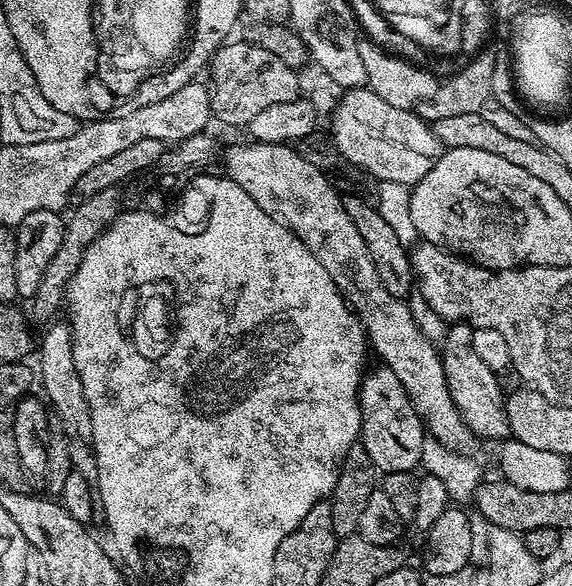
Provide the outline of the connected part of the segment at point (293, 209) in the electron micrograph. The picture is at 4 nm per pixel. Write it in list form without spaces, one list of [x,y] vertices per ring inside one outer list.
[[[246,142],[228,149],[226,178],[241,185],[264,213],[282,220],[325,265],[347,306],[359,318],[370,350],[374,354],[376,351],[385,366],[397,373],[397,381],[401,381],[413,409],[417,409],[426,434],[449,450],[470,452],[477,437],[469,425],[465,425],[449,393],[442,354],[436,344],[434,347],[427,340],[428,332],[420,330],[416,314],[410,311],[408,304],[385,289],[375,268],[371,247],[362,239],[361,233],[357,233],[357,225],[353,225],[343,208],[343,199],[335,192],[334,185],[323,176],[321,168],[298,155],[294,146]]]

